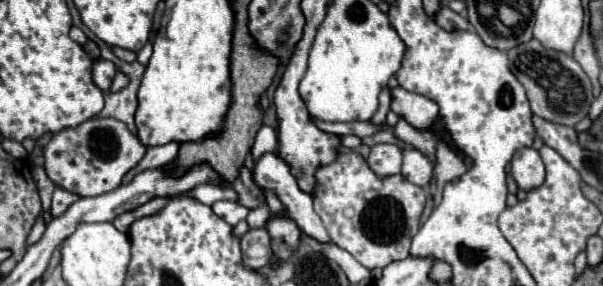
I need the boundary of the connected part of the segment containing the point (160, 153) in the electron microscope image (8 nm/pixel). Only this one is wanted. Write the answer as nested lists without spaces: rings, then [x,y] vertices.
[[[171,141],[171,143],[165,143],[165,145],[159,145],[159,147],[149,147],[147,149],[147,155],[143,157],[143,161],[125,175],[123,183],[129,183],[139,171],[145,171],[145,169],[155,169],[155,167],[161,167],[161,165],[167,165],[171,163],[175,157],[177,157],[177,151],[179,151],[179,143]]]

